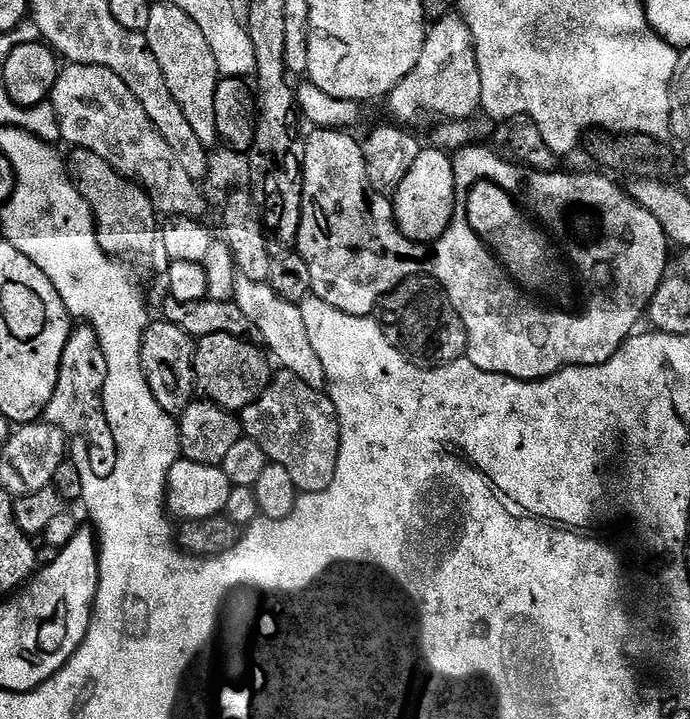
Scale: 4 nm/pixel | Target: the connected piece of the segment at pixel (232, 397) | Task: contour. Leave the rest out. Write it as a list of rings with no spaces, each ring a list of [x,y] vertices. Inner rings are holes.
[[[210,334],[199,337],[195,341],[196,353],[194,354],[194,374],[196,375],[195,391],[201,397],[218,406],[222,406],[227,412],[240,414],[244,408],[250,406],[260,395],[268,391],[272,380],[272,368],[268,365],[270,356],[259,343],[251,344],[251,339],[243,336],[231,336],[230,334]]]

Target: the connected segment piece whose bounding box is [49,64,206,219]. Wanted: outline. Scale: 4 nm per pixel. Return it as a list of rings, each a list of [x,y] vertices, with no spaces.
[[[68,64],[60,72],[60,76],[49,96],[54,106],[55,118],[58,122],[60,137],[72,148],[84,148],[98,154],[117,173],[128,179],[139,182],[140,186],[151,198],[152,205],[162,216],[186,216],[201,219],[206,212],[206,200],[198,190],[197,181],[183,169],[174,150],[163,138],[161,132],[153,126],[149,115],[138,102],[137,96],[126,86],[126,82],[106,66],[90,66],[89,64]]]

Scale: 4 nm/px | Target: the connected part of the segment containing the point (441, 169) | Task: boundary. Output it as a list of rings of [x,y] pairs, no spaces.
[[[423,147],[414,166],[398,184],[393,212],[403,235],[413,242],[431,244],[448,229],[454,213],[455,180],[451,157],[439,147]]]

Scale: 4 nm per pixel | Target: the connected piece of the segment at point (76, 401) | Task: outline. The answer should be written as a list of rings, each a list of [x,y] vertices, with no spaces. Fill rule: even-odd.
[[[89,324],[77,325],[63,350],[62,362],[59,364],[59,376],[55,384],[55,390],[50,402],[45,408],[45,421],[49,424],[60,426],[61,429],[70,436],[82,436],[86,438],[88,446],[88,468],[89,475],[95,480],[105,480],[110,478],[111,471],[114,470],[117,461],[117,443],[114,442],[114,434],[109,430],[109,424],[104,417],[101,408],[102,393],[106,378],[106,362],[102,354],[100,343],[97,340],[96,331]],[[68,416],[76,416],[75,420],[62,420]]]

